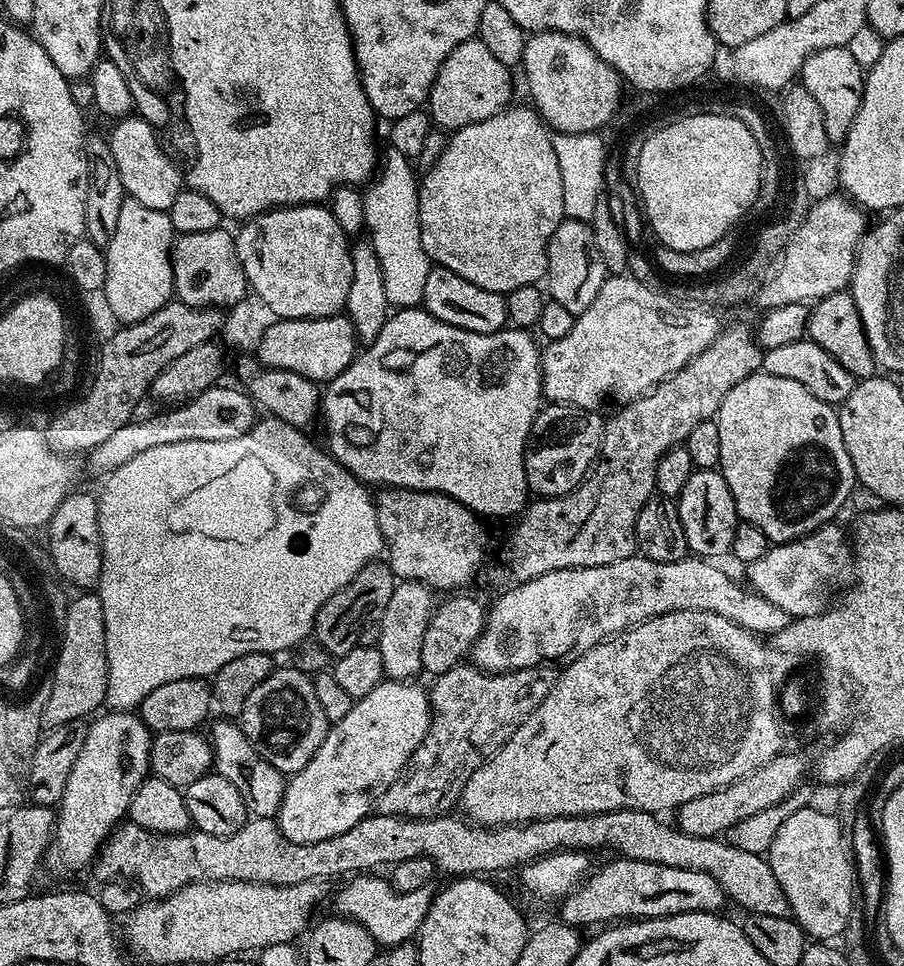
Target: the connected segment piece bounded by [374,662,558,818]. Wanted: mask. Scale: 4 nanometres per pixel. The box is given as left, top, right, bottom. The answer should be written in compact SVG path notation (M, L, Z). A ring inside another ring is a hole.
M461 662L435 677L430 684L432 720L428 732L398 779L381 792L375 811L381 816L409 818L451 813L474 770L481 768L550 694L558 675L552 668L484 672L471 662Z

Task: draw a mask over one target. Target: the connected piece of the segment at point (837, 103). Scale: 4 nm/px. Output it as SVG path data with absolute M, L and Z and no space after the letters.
M848 47L818 50L806 58L800 68L799 83L804 85L818 106L822 106L822 118L826 118L826 134L829 141L842 142L854 122L854 114L858 114L858 106L862 106L864 97L865 69L854 62L854 54L850 54Z

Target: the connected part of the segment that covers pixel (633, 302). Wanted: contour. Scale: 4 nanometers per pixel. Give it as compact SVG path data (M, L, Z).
M612 274L605 279L598 298L590 302L585 312L579 313L566 338L551 341L543 349L540 358L544 400L553 404L573 404L575 408L585 408L591 412L604 410L607 404L623 406L651 392L657 384L682 370L714 338L720 335L722 323L715 311L704 308L687 308L676 300L671 300L664 292L655 292L648 284L635 280L629 274Z

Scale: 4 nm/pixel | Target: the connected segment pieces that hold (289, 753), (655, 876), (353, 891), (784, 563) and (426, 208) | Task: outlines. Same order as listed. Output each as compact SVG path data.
M293 666L277 667L268 675L266 682L250 690L250 698L246 698L238 723L260 757L285 774L302 770L306 762L314 758L330 727L314 694L312 676Z
M612 859L616 860L602 865L597 872L595 869L575 892L563 897L564 906L559 916L563 923L573 926L604 926L609 922L626 922L631 918L655 918L691 912L719 913L723 909L720 907L726 904L722 886L718 886L710 874L702 874L702 870L678 870L678 866Z
M356 874L341 884L344 885L334 892L335 915L359 922L380 946L409 943L419 933L424 916L437 893L437 889L432 886L400 892L393 886L391 879L384 877L383 880L380 874Z
M836 522L823 524L809 536L785 544L772 544L762 558L747 565L747 583L752 591L762 598L770 598L774 606L782 606L790 618L817 616L824 611L830 604L828 591L849 579L854 564L849 537L838 525Z
M509 106L498 114L486 118L482 122L474 122L465 128L455 129L448 137L448 144L442 150L438 162L423 173L419 181L420 186L420 233L422 246L426 250L428 259L433 265L450 270L458 274L458 278L466 278L466 282L474 282L474 286L482 286L482 290L490 290L507 294L518 290L518 286L540 284L545 279L548 270L548 243L554 230L565 219L562 206L562 174L558 174L558 158L554 154L552 145L553 133L540 118L535 107L516 108Z

